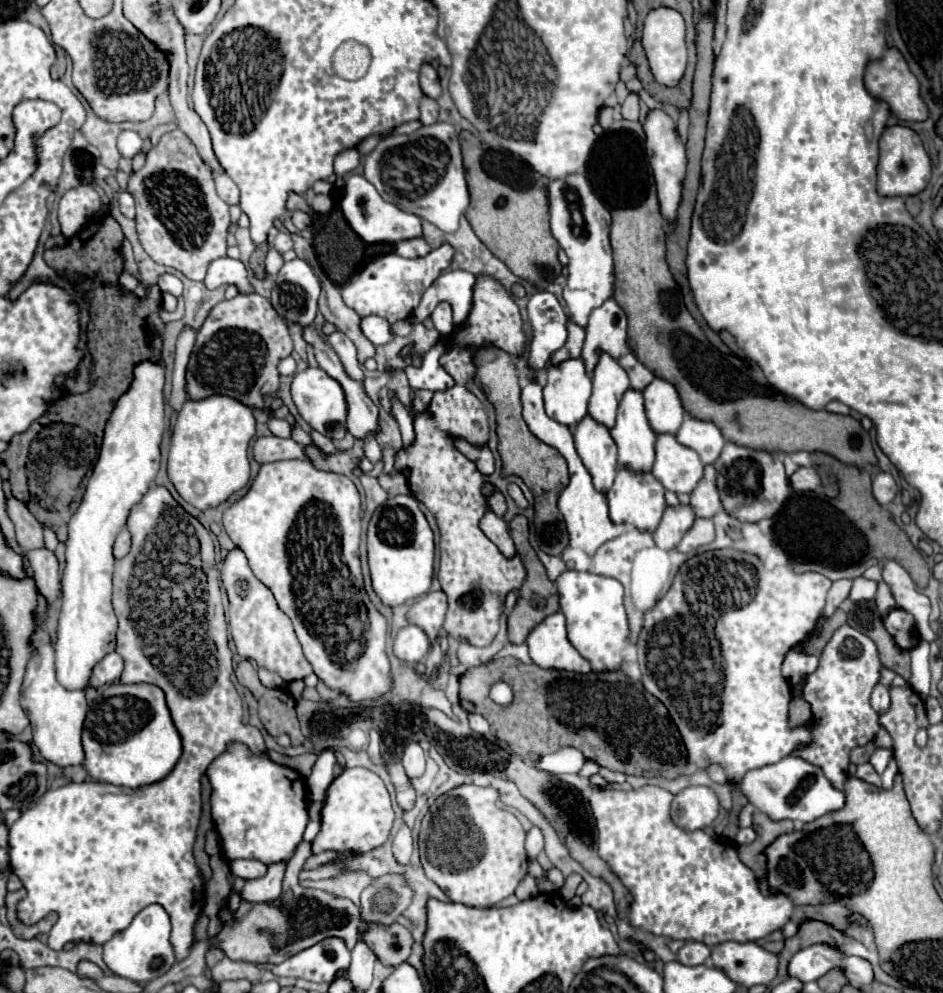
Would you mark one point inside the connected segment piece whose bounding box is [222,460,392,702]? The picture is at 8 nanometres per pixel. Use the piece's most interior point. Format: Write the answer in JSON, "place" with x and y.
{"place":[300,528]}

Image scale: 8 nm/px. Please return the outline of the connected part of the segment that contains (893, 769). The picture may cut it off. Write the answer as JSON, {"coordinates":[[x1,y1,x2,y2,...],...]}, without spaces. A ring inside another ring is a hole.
{"coordinates":[[894,759,890,760,887,768,882,773,882,789,891,789,894,783,894,778,898,774,898,766,896,764,896,761]]}

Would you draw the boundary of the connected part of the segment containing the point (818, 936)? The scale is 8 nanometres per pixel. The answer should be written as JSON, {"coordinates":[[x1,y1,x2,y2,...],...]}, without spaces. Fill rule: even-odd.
{"coordinates":[[804,922,798,930,798,934,794,938,788,938,784,944,784,950,780,954,780,974,784,976,786,974,786,964,788,960,792,958,794,952,800,950,800,944,818,944,818,942,824,942,824,944,830,944,830,946,838,946,846,940,846,936,838,930,834,930,832,926,824,924,824,922]]}

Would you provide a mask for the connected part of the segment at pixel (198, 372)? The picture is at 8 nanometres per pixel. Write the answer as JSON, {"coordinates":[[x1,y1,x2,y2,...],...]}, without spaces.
{"coordinates":[[238,294,232,300,222,300,220,304,216,304,204,326,200,328,200,332,196,334,196,346,188,364,188,372,186,372,186,380,188,380,188,396,192,400,202,400,208,398,212,394,226,394,232,396,236,400,240,400,246,406,254,406,254,408,264,408,262,398,266,394,274,396,278,386,280,386,280,374,278,374,278,360,290,356,292,352,292,338,288,334,288,326,286,322,276,314,276,310,272,308,270,300,258,294]]}

